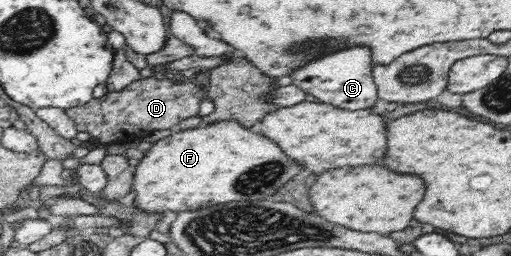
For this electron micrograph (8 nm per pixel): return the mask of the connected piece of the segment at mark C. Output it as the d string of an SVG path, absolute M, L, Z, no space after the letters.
M350 48L342 52L316 58L308 66L302 66L292 76L294 85L312 96L320 99L320 103L330 104L344 110L362 110L371 108L378 100L377 86L373 79L373 64L370 50L366 48Z

